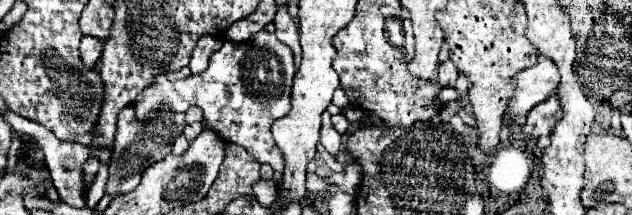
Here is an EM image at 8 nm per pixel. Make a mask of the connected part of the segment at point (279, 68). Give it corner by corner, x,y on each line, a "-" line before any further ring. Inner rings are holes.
262,30
240,44
226,40
224,46
210,56
210,64
202,74
192,74
176,82
170,82
162,74
154,76
154,80
144,88
144,96
130,106
140,122
162,106
168,106
170,112
186,112
190,106
200,106
204,110
204,120
212,130
216,130
224,140
244,146
260,164
270,164
276,176
280,176
282,154
272,140
270,126
276,118
290,112
290,86
294,72
292,50
278,42
274,34

